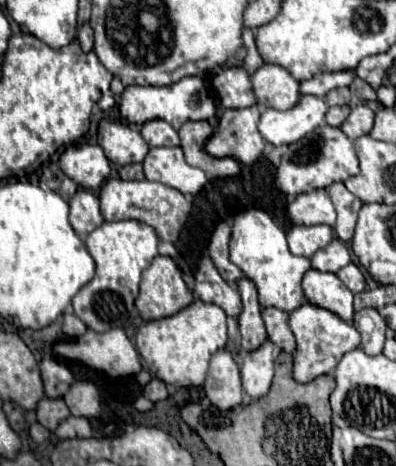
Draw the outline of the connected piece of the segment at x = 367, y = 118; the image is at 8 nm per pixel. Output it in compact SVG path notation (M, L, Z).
M356 104L350 110L350 116L346 118L346 122L342 124L342 132L350 140L356 140L356 138L368 134L372 130L372 124L374 124L374 112L366 104Z

